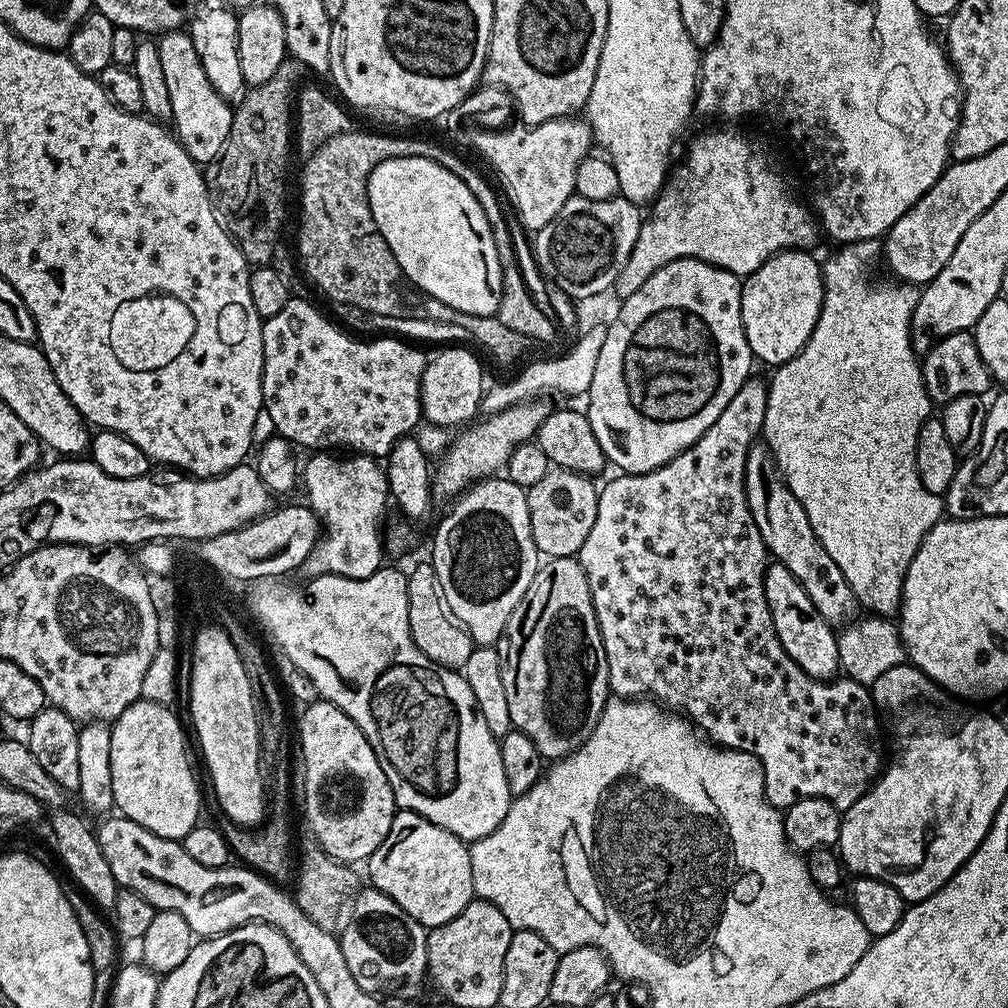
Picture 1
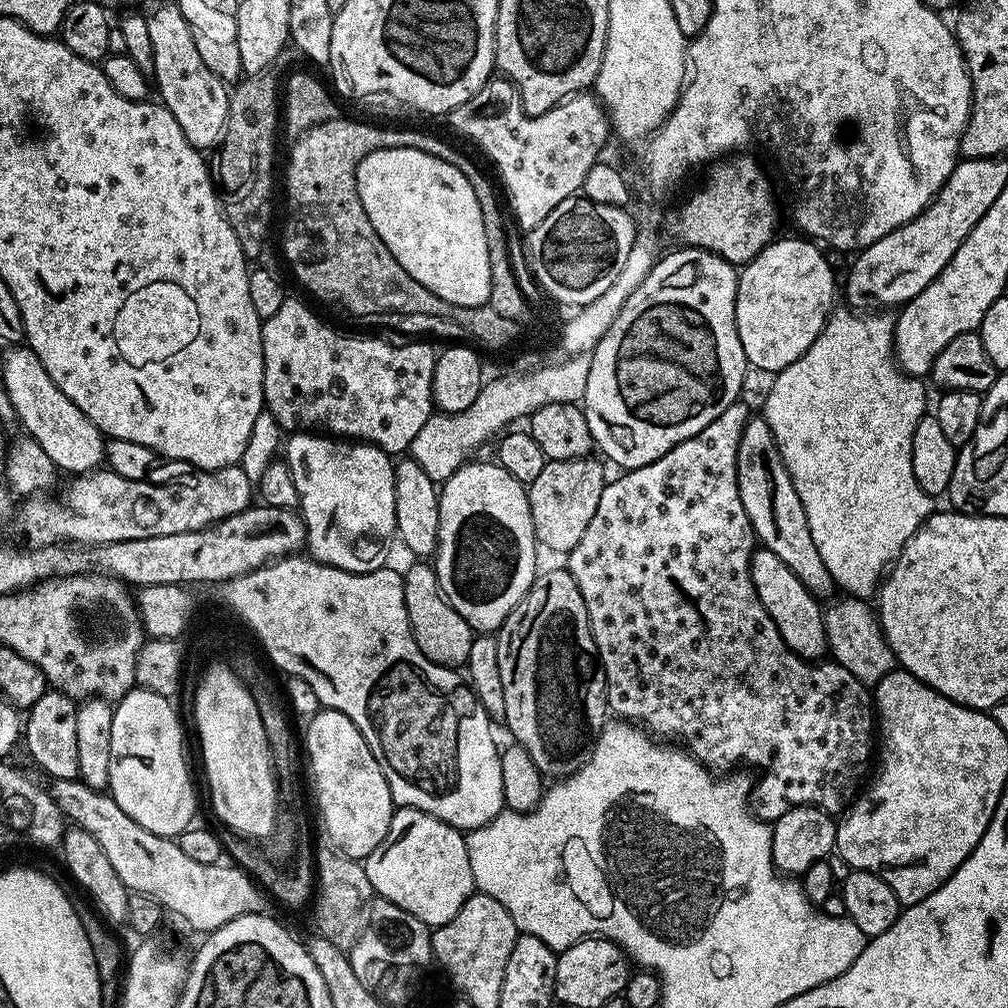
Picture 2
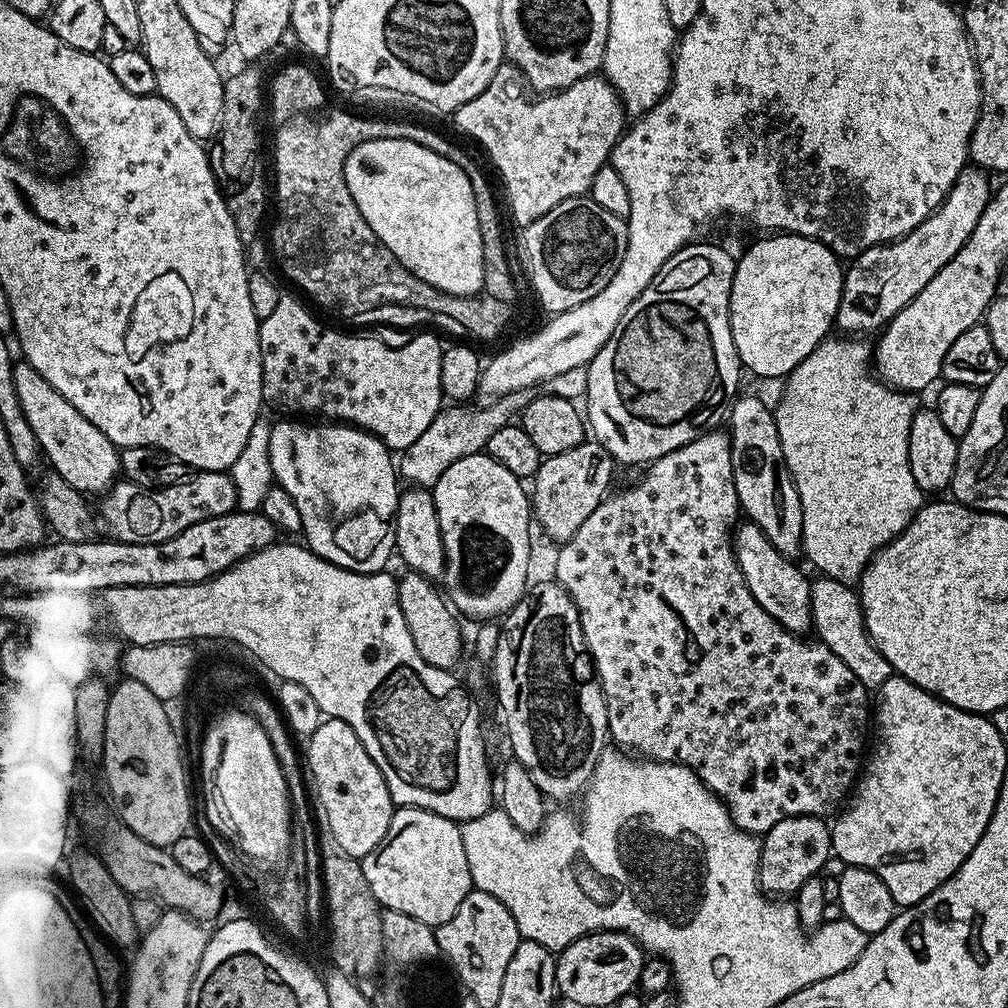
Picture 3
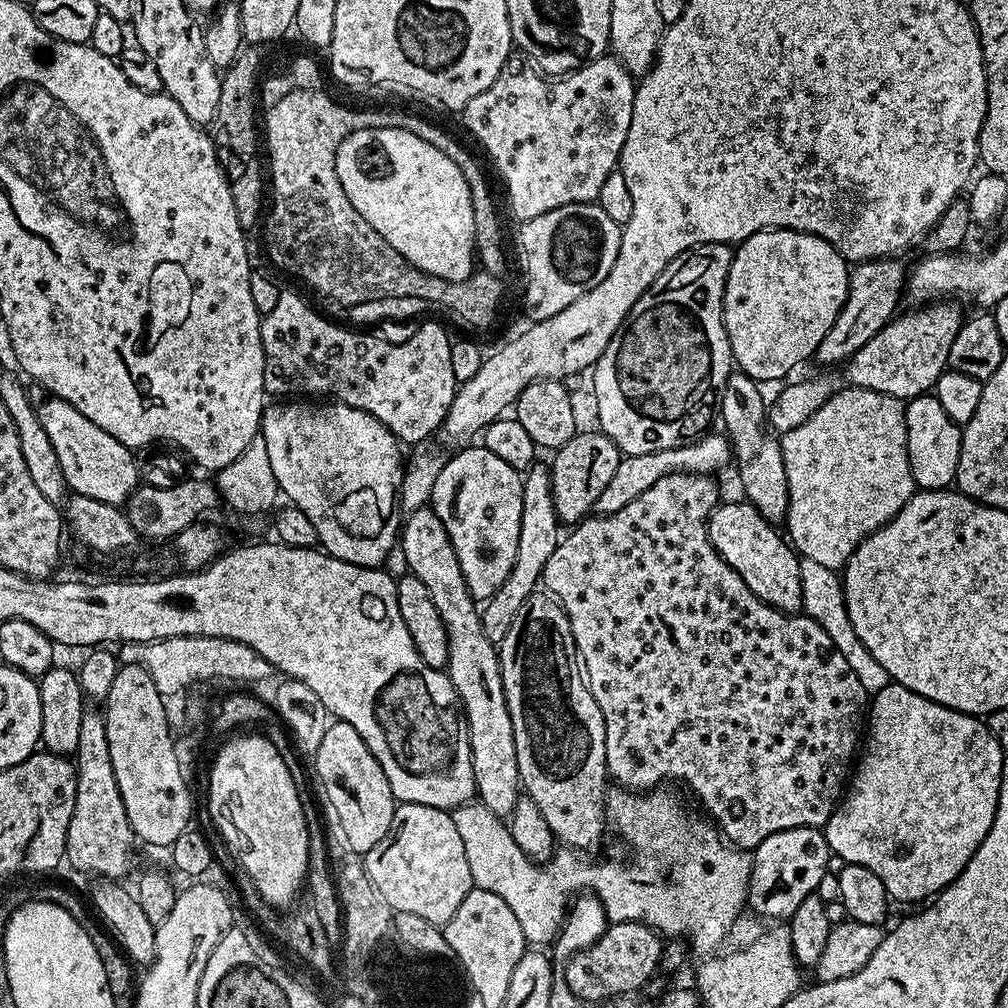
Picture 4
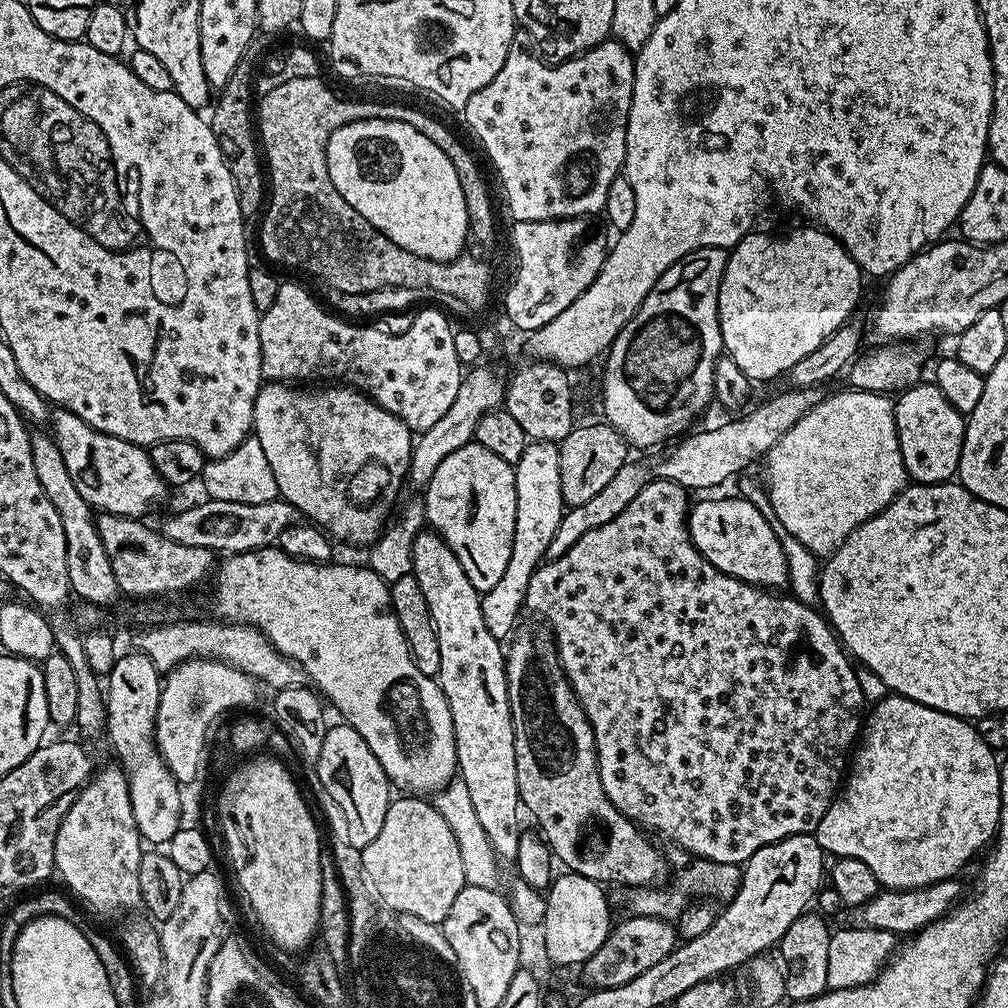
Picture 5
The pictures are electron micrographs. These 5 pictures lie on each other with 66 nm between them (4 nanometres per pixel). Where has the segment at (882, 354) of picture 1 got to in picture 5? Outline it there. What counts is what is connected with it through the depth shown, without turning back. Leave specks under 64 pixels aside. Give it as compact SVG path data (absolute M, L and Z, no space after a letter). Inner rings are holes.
M834 391L814 406L777 444L768 451L766 491L776 524L786 526L788 535L798 538L806 550L827 558L862 522L887 510L908 487L910 477L902 462L896 429L893 397L879 392Z

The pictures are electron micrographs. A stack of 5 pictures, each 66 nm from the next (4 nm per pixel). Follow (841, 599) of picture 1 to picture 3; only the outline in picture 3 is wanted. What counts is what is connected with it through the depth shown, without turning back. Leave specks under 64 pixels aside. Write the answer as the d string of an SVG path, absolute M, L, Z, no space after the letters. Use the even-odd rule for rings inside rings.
M737 395L731 401L731 408L727 427L732 446L734 490L738 494L740 511L751 523L759 526L762 534L770 538L781 554L789 558L799 557L806 531L806 510L784 461L775 415L756 396Z

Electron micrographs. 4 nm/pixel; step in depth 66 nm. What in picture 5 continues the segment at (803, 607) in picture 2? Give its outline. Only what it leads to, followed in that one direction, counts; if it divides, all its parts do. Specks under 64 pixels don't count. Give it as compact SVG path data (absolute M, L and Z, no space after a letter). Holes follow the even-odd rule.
M733 494L725 500L700 500L697 504L695 501L687 521L692 545L722 574L765 590L788 588L788 567L781 536L776 533L765 509Z

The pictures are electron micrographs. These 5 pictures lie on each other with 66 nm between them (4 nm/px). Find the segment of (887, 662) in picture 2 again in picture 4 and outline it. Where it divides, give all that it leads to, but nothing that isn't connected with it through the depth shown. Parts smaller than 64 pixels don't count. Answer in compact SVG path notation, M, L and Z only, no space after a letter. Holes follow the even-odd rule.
M801 559L800 574L802 576L802 602L804 603L803 615L818 622L818 626L822 626L826 634L830 634L834 646L840 651L842 658L850 662L850 670L854 670L858 682L862 682L862 686L869 694L885 688L890 682L886 670L880 665L878 658L874 658L874 654L870 654L870 650L862 646L858 634L854 634L854 626L850 626L850 618L844 605L841 577L833 569L821 566L819 562L805 559Z

